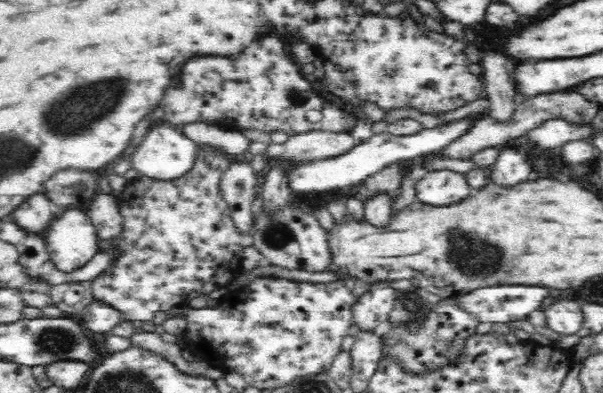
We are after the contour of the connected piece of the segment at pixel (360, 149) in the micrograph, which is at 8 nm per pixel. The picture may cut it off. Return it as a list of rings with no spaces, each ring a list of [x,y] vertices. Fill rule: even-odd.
[[[467,117],[405,136],[385,131],[375,132],[364,143],[355,145],[337,156],[300,160],[300,163],[291,168],[287,174],[289,175],[289,185],[298,198],[297,192],[325,192],[325,190],[333,190],[333,188],[335,190],[347,188],[348,191],[389,165],[442,151],[452,140],[463,136],[473,126],[473,120],[473,118]]]

